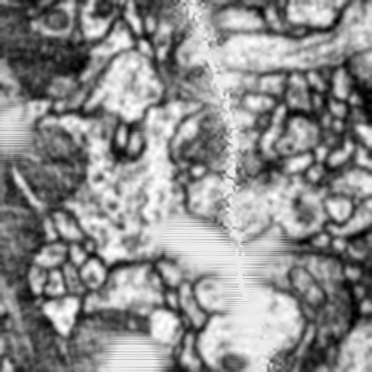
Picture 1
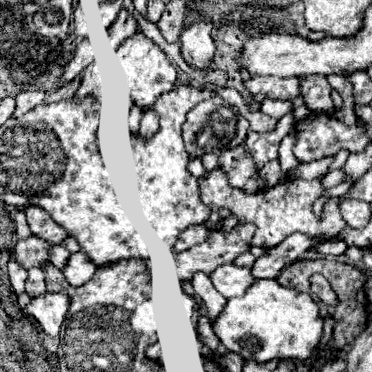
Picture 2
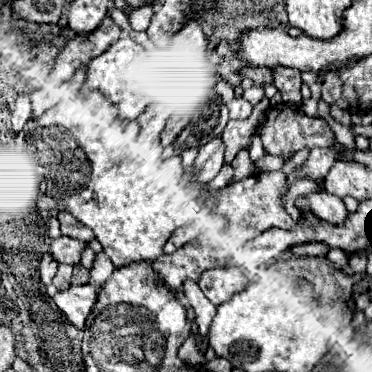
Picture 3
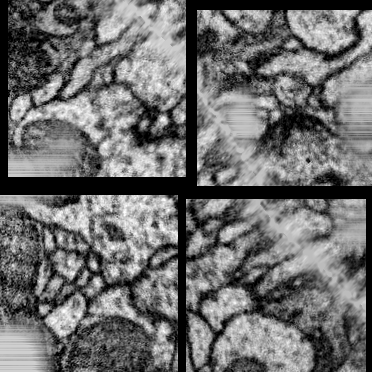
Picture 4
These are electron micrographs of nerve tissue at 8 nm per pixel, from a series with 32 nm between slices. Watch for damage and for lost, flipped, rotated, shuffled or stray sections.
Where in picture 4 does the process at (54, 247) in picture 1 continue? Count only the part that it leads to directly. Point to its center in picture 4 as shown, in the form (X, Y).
(70, 266)

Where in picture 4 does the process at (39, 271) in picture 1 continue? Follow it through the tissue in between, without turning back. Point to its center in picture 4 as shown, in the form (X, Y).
(45, 271)

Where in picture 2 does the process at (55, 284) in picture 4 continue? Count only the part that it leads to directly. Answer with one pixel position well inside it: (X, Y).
(36, 286)

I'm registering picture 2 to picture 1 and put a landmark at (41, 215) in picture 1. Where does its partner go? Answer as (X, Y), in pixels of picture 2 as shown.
(14, 208)

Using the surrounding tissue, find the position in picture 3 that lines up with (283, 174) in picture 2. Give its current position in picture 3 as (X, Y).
(253, 163)

